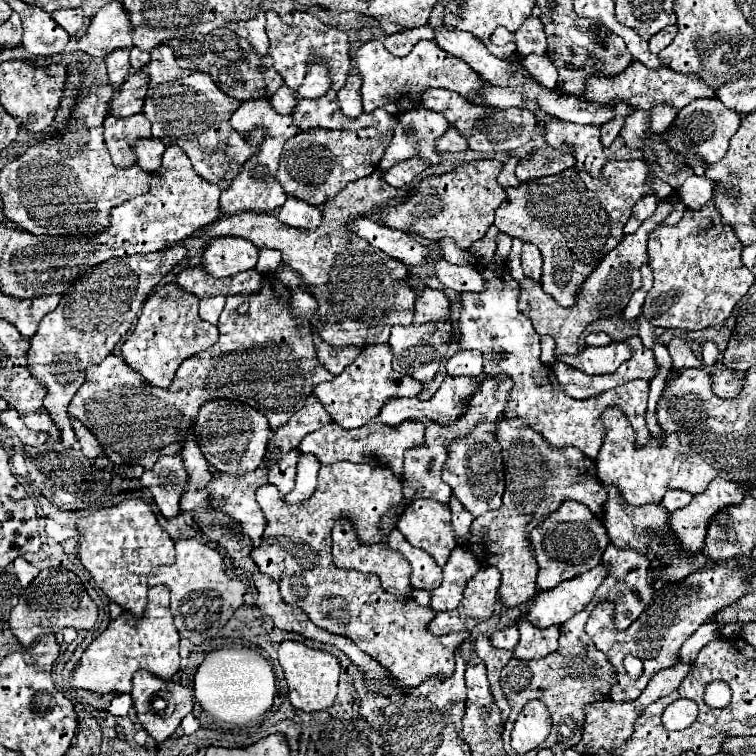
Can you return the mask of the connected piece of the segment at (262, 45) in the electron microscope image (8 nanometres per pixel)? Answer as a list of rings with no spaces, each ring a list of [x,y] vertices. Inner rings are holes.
[[[260,13],[260,17],[256,17],[256,19],[252,19],[252,21],[236,23],[236,25],[232,25],[230,29],[232,29],[236,35],[248,39],[248,41],[254,45],[256,53],[266,55],[266,53],[268,53],[268,37],[266,37],[266,31],[264,31],[264,21],[266,21],[266,17],[264,17],[264,13]]]

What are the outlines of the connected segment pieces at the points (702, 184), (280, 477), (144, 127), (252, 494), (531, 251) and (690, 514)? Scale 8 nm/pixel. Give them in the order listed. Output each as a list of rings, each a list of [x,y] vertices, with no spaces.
[[[690,175],[680,187],[678,187],[678,195],[684,201],[686,207],[692,209],[700,209],[700,205],[704,205],[710,197],[712,191],[716,187],[716,181],[708,179],[708,177],[698,177],[698,175]]]
[[[270,449],[268,459],[268,483],[276,485],[278,491],[282,494],[292,491],[292,485],[295,485],[296,479],[296,461],[298,461],[300,451],[288,451],[280,453],[278,449]]]
[[[144,113],[128,119],[120,119],[114,115],[108,115],[104,121],[104,139],[106,147],[112,155],[112,163],[120,169],[136,165],[136,153],[134,143],[138,139],[150,137],[150,121]]]
[[[264,459],[260,469],[248,473],[248,477],[224,477],[216,473],[208,487],[212,493],[212,505],[220,505],[224,513],[236,517],[244,533],[252,537],[254,547],[260,547],[266,527],[266,517],[256,501],[256,489],[266,483],[266,467],[268,459]]]
[[[524,243],[524,247],[522,247],[522,269],[524,269],[526,277],[540,281],[540,277],[542,277],[542,255],[540,255],[538,247],[532,243]]]
[[[720,477],[714,479],[704,493],[694,495],[694,499],[692,499],[686,507],[682,507],[682,509],[678,509],[678,511],[674,511],[674,513],[670,515],[670,525],[672,525],[672,529],[674,529],[674,533],[676,533],[676,537],[678,537],[678,541],[680,541],[680,545],[682,545],[686,551],[698,553],[698,551],[704,547],[706,531],[708,531],[708,525],[710,525],[712,517],[714,517],[718,511],[722,511],[724,507],[740,505],[742,499],[748,495],[748,491],[750,491],[750,485],[748,485],[748,483],[736,483],[736,481],[720,479]]]

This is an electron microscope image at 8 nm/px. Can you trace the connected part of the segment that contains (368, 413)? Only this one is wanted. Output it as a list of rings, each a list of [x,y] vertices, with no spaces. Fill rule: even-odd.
[[[366,345],[360,357],[346,367],[340,375],[336,375],[332,381],[322,383],[314,389],[314,395],[322,401],[334,423],[338,423],[344,429],[358,428],[360,423],[367,423],[376,417],[387,400],[393,397],[416,397],[422,391],[422,383],[396,373],[390,365],[392,351],[388,345]]]

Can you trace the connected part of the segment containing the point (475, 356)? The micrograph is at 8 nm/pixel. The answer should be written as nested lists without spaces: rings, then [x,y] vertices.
[[[458,351],[454,353],[448,363],[446,363],[446,375],[450,377],[460,377],[460,375],[468,375],[468,377],[484,377],[484,369],[482,369],[482,355],[476,351]]]

